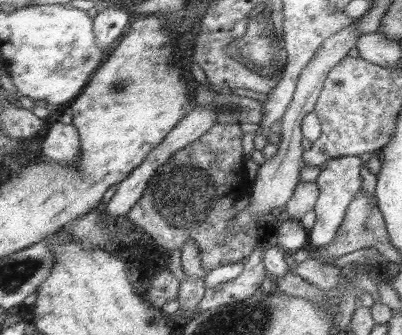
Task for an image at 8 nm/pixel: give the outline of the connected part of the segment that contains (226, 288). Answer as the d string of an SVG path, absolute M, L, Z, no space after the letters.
M263 242L259 249L251 253L244 261L244 271L232 281L206 288L203 300L199 303L199 312L215 309L223 305L243 301L261 291L261 284L265 281L265 267L263 267Z

